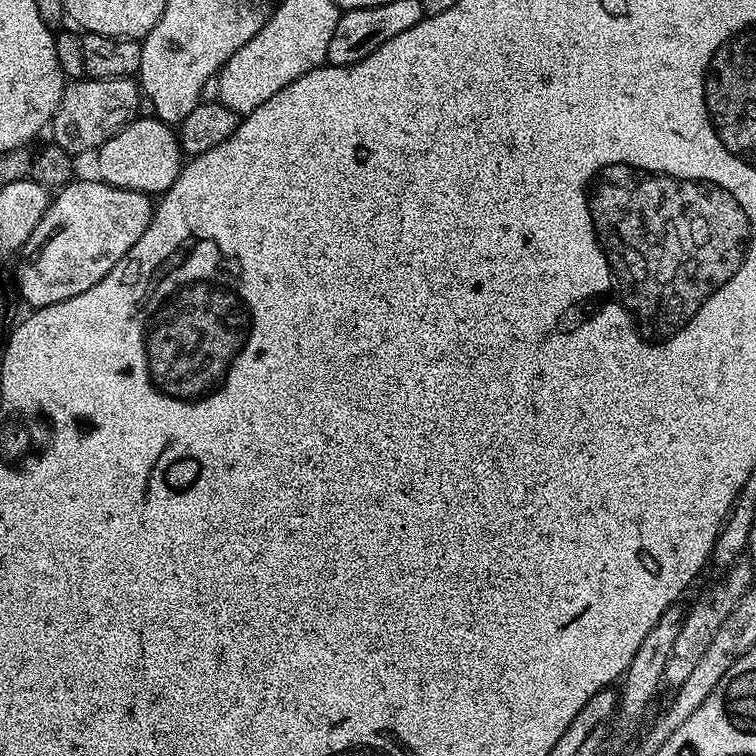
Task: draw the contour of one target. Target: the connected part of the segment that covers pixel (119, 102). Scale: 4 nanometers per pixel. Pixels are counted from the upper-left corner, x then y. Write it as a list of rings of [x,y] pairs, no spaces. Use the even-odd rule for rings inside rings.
[[[123,76],[109,80],[68,80],[64,93],[50,121],[51,143],[57,144],[74,158],[83,152],[95,153],[118,130],[137,119],[142,104],[142,89],[135,79]]]

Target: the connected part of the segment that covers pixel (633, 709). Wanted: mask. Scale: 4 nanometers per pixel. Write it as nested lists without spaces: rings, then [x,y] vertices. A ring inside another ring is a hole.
[[[677,602],[669,606],[666,614],[658,618],[658,622],[646,634],[646,639],[642,641],[642,646],[634,653],[634,658],[630,658],[630,666],[624,671],[622,679],[618,684],[618,699],[616,701],[616,719],[612,722],[612,727],[608,733],[606,741],[607,747],[620,748],[632,735],[637,735],[636,727],[640,724],[640,719],[648,712],[648,706],[652,699],[659,694],[660,688],[664,684],[664,671],[666,662],[670,658],[670,650],[674,650],[674,642],[678,634],[682,631],[682,622],[686,615],[686,608],[683,603]]]

